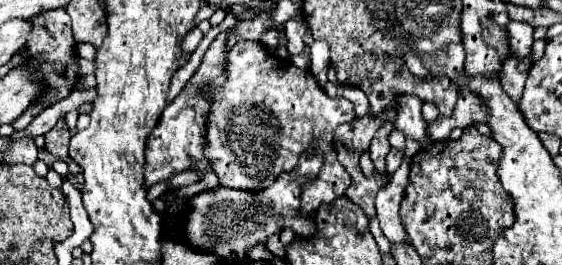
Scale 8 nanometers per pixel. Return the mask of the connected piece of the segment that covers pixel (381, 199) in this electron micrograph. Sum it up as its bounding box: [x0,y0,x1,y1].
[375,159,409,243]

